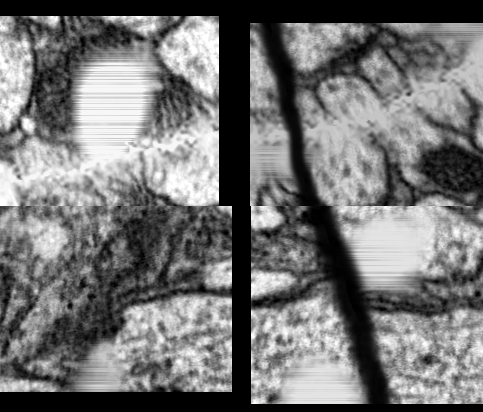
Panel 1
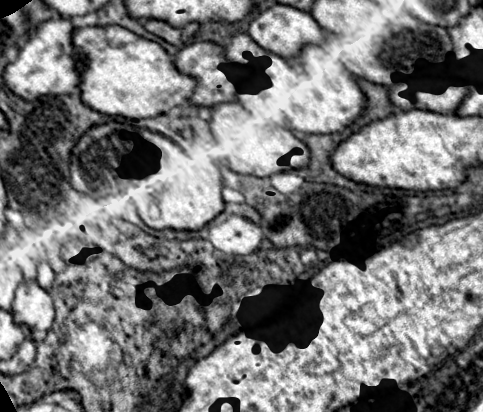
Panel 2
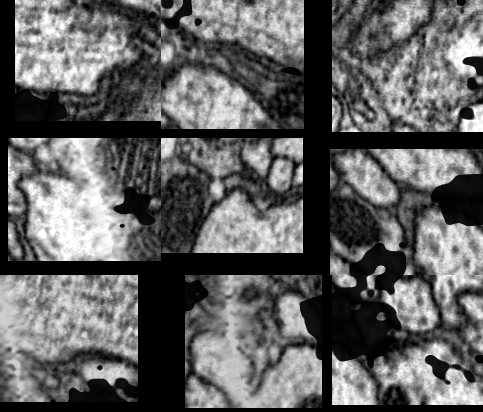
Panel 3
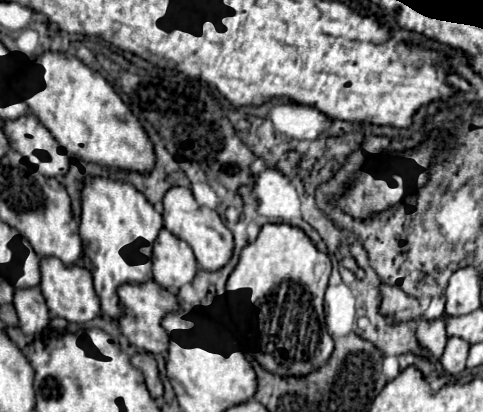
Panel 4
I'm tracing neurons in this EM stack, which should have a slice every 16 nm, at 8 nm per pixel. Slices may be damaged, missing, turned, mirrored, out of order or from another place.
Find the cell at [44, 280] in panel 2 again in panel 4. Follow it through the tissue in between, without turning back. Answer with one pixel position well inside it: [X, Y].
[435, 310]

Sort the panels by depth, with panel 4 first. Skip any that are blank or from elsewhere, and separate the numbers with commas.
4, 3, 1, 2

